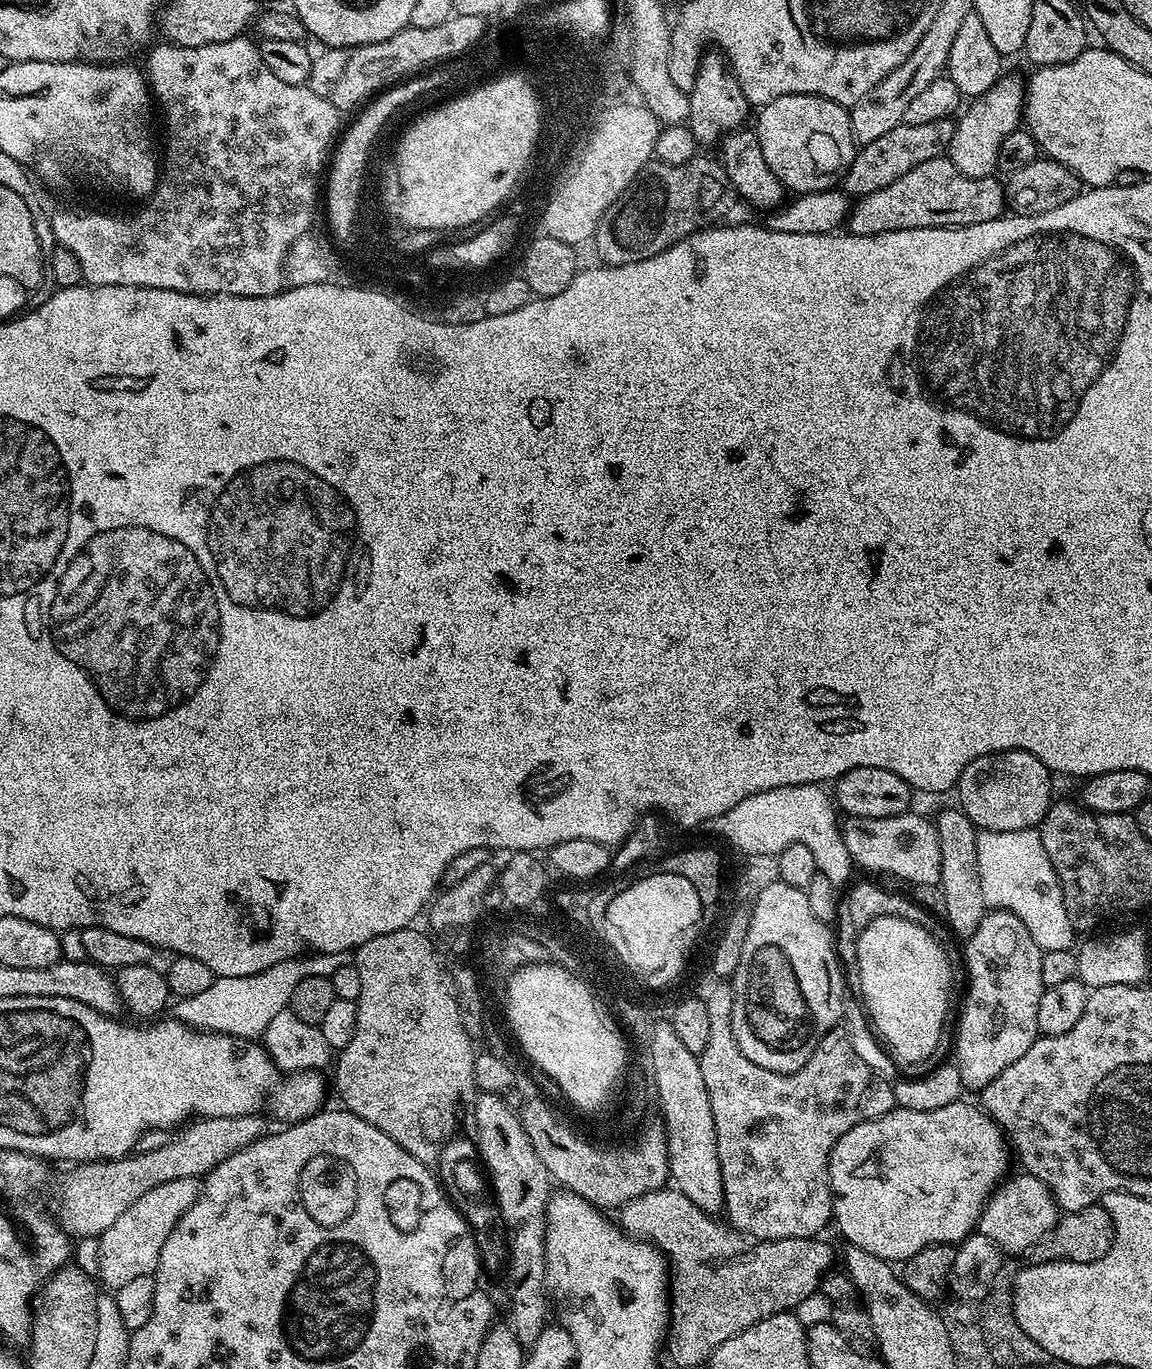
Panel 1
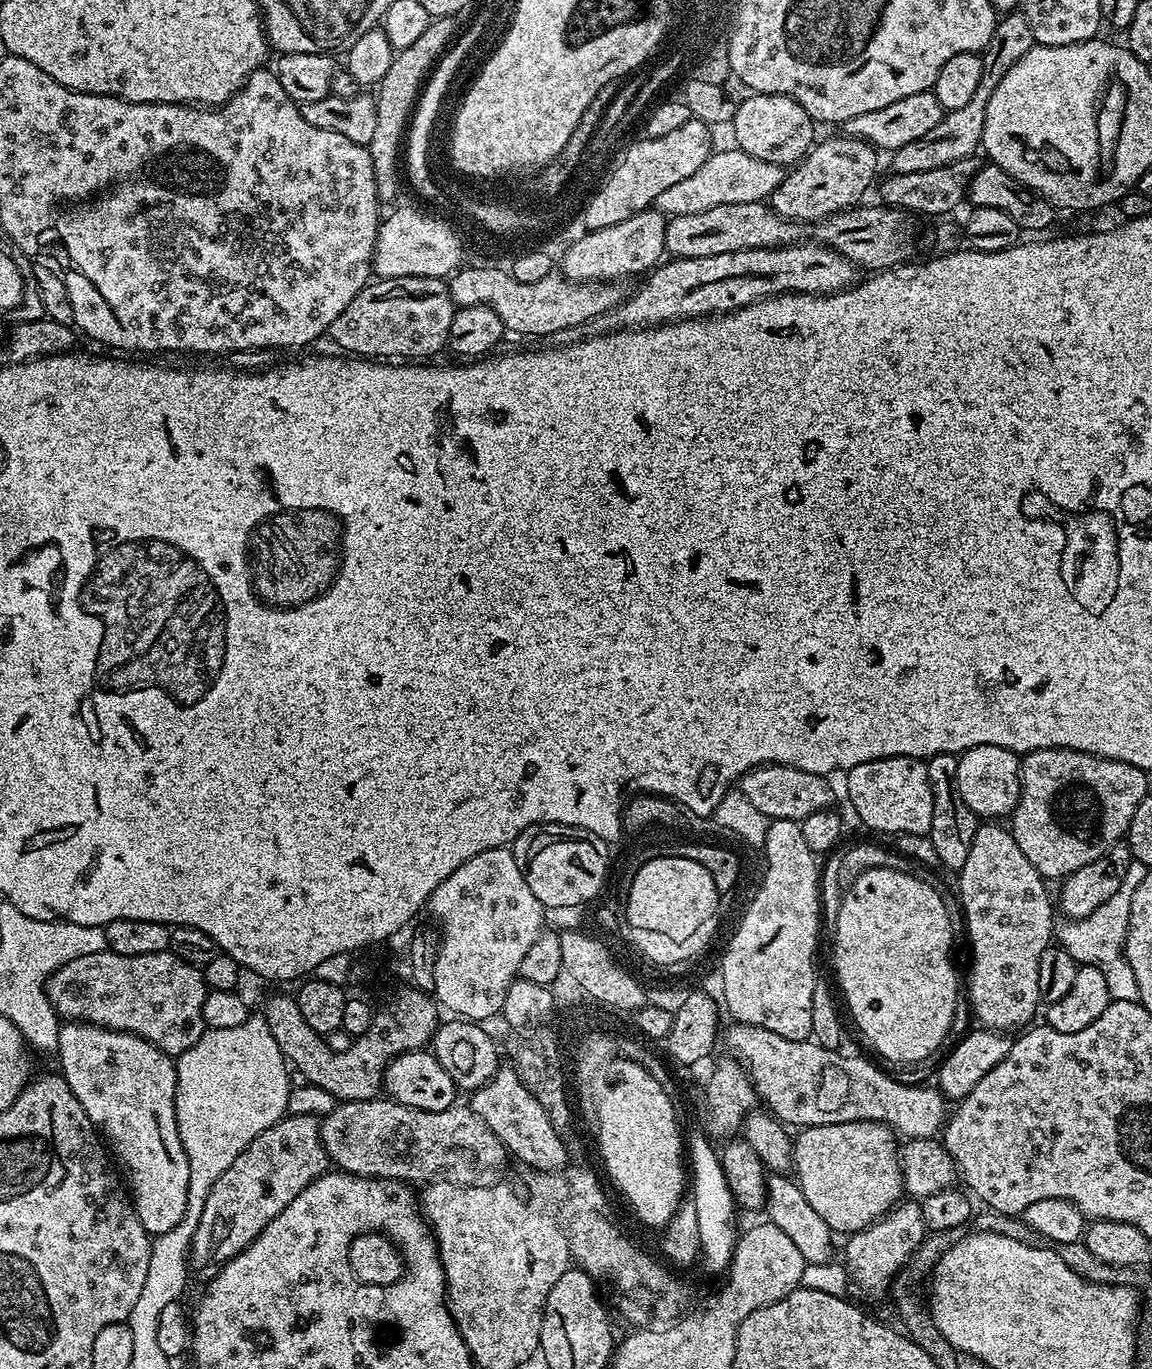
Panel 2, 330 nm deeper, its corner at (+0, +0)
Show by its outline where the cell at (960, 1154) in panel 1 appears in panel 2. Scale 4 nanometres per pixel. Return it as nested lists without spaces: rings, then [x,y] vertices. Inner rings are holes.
[[[855,1120],[805,1128],[799,1135],[794,1140],[795,1179],[833,1233],[860,1232],[901,1203],[906,1192],[902,1148],[896,1145],[897,1133],[887,1124]]]

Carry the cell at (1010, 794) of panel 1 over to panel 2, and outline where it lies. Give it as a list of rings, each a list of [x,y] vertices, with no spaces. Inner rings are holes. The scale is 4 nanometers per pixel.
[[[983,744],[959,753],[956,761],[956,781],[958,782],[958,790],[962,794],[962,802],[966,802],[966,806],[970,806],[970,810],[977,818],[1011,817],[1012,813],[1016,811],[1016,804],[1020,801],[1022,791],[1020,782],[1021,763],[1021,757],[1017,753],[1006,750],[1002,746]]]

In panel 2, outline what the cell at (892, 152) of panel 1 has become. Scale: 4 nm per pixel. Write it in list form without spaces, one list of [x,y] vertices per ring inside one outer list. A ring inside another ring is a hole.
[[[1013,10],[1001,15],[996,21],[996,29],[988,47],[982,53],[984,57],[982,82],[978,82],[978,90],[974,90],[974,98],[966,108],[945,111],[937,131],[891,153],[891,171],[895,174],[914,174],[918,170],[936,170],[938,166],[965,160],[967,156],[976,156],[984,138],[986,102],[990,102],[990,94],[994,94],[994,86],[998,86],[998,82],[1006,78],[1006,70],[1010,70],[1010,66],[1014,66],[1014,62],[1018,62],[1018,58],[1022,58],[1022,54],[1026,54],[1033,46],[1030,22],[1026,22],[1023,11]]]

